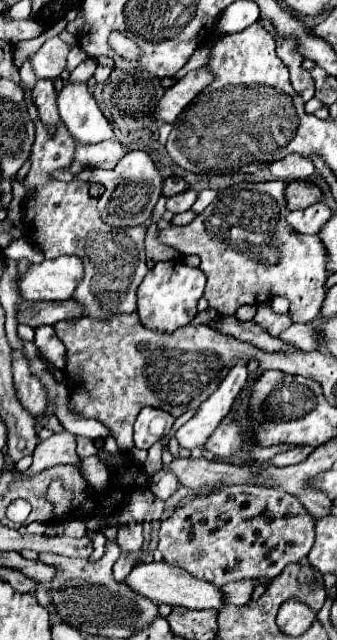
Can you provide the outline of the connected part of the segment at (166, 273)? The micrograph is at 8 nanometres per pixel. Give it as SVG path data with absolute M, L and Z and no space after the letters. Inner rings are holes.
M157 262L153 270L147 272L145 280L137 290L137 314L143 326L153 330L171 332L187 326L197 314L197 300L203 296L205 274L201 268L191 268L183 262Z

